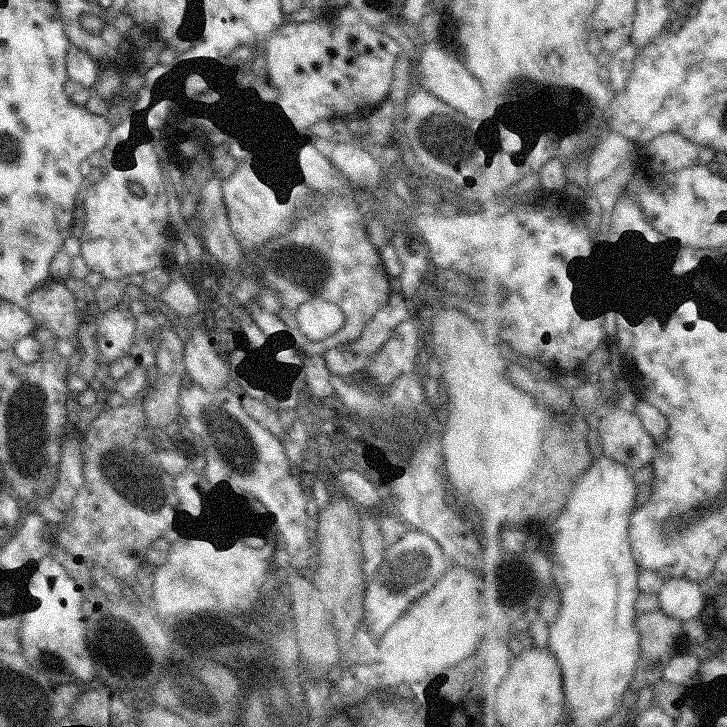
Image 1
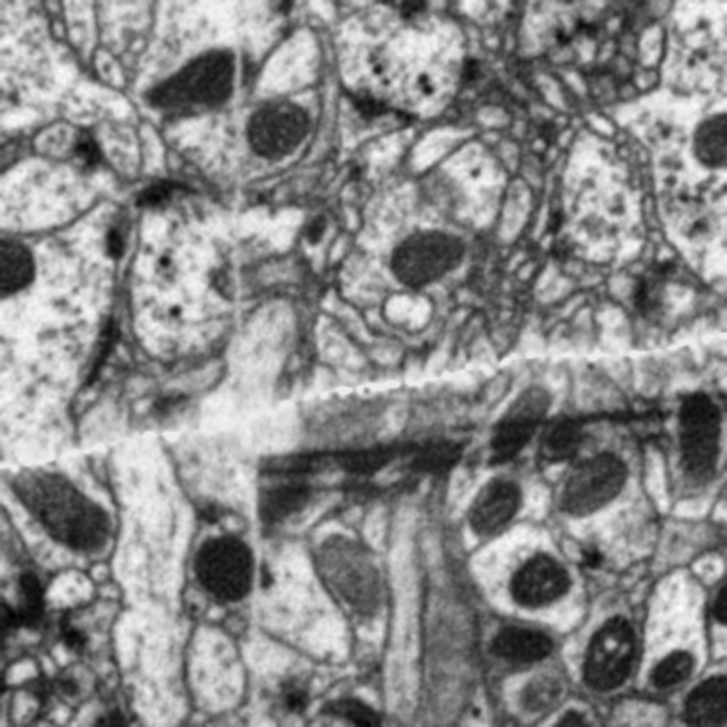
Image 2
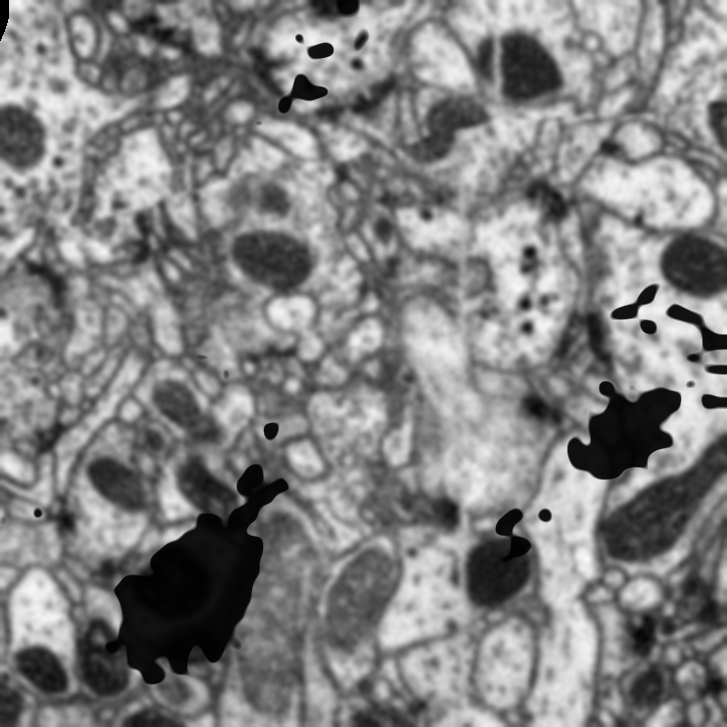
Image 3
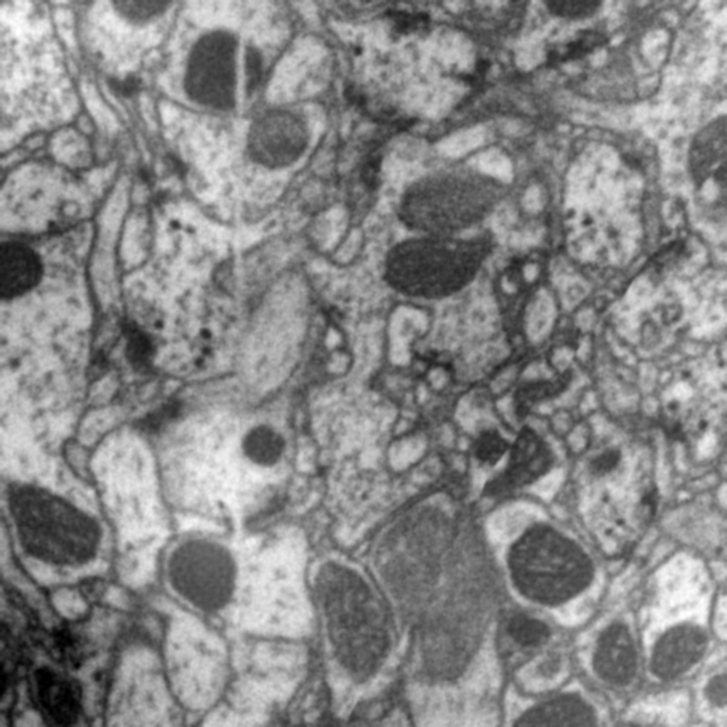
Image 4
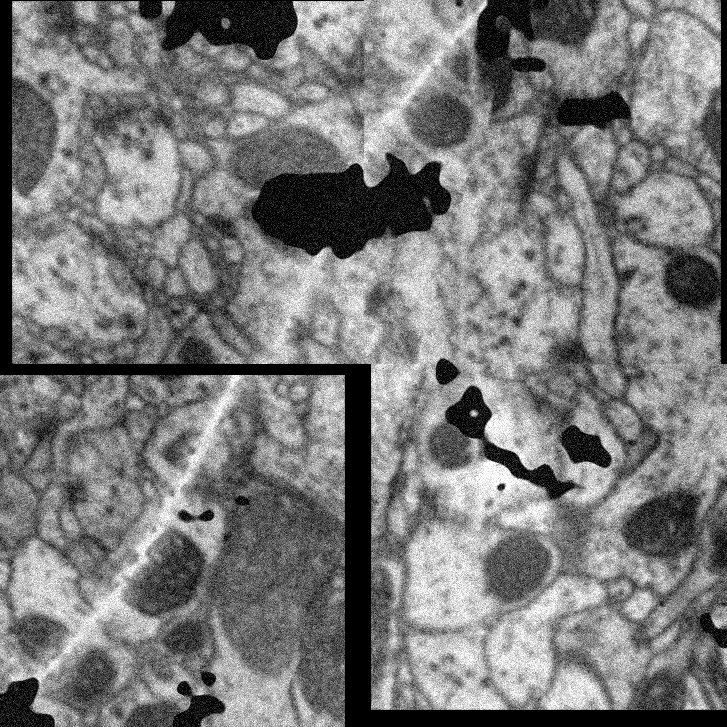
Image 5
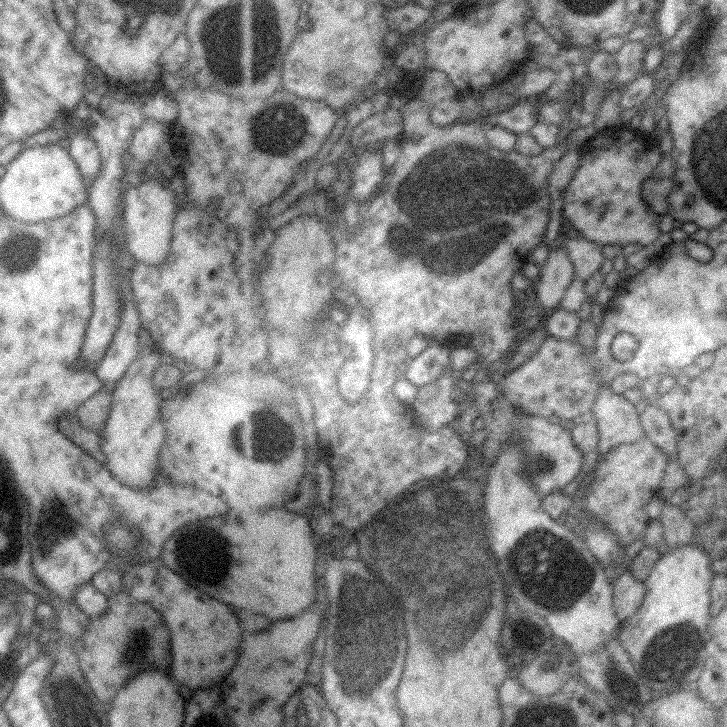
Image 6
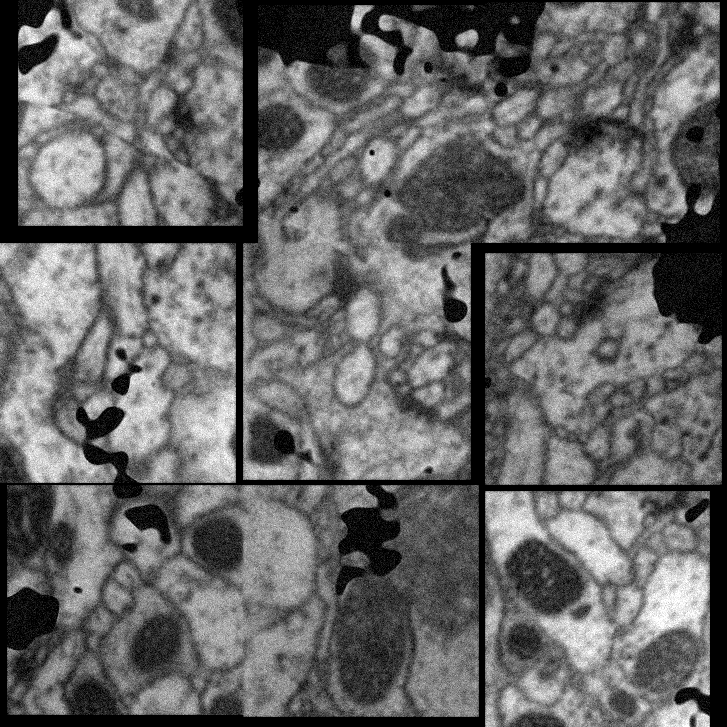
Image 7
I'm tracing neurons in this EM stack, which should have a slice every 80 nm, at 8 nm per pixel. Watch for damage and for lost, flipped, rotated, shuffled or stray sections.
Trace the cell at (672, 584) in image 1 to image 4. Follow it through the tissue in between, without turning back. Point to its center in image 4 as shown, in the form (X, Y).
(68, 603)

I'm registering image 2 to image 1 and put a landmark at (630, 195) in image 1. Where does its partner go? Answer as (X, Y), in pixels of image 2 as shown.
(97, 185)

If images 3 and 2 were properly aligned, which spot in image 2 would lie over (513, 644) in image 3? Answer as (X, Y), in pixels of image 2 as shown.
(205, 639)

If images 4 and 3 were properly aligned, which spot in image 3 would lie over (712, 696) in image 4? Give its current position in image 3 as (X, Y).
(3, 709)

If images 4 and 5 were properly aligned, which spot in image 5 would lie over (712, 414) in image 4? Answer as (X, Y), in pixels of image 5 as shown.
(13, 410)

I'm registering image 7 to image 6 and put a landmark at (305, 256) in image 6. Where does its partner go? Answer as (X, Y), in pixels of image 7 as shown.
(303, 257)

